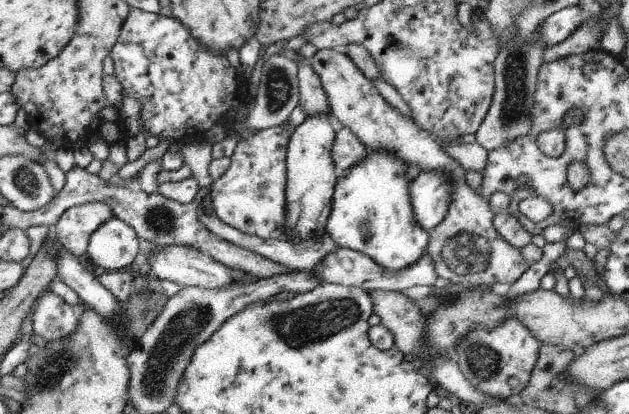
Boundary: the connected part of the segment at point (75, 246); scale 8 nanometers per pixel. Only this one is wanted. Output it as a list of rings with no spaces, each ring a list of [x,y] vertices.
[[[85,202],[65,210],[52,226],[51,235],[71,256],[78,258],[86,254],[91,234],[112,216],[109,204]]]

